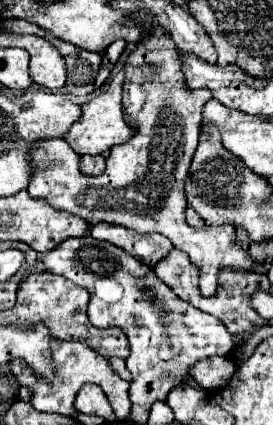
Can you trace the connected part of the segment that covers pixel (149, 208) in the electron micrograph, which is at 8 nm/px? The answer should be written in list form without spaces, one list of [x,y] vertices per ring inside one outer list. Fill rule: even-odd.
[[[159,25],[145,33],[145,39],[139,41],[135,51],[127,57],[125,65],[127,67],[125,67],[125,85],[123,85],[123,111],[135,135],[127,143],[115,145],[111,149],[111,155],[107,159],[107,169],[97,177],[85,177],[79,173],[77,155],[63,139],[39,141],[29,153],[29,159],[33,161],[31,179],[29,179],[29,195],[47,199],[49,205],[53,205],[55,209],[77,213],[89,225],[119,221],[121,227],[131,227],[131,229],[139,227],[143,231],[155,231],[169,237],[173,241],[173,247],[179,251],[185,251],[189,259],[193,261],[193,265],[201,269],[201,281],[199,281],[201,295],[211,297],[211,293],[217,291],[217,275],[221,267],[231,267],[231,269],[253,267],[251,257],[239,245],[235,245],[235,227],[221,225],[221,227],[193,229],[185,221],[185,207],[187,207],[185,177],[189,173],[189,165],[199,143],[203,105],[211,99],[211,93],[209,89],[193,91],[187,87],[185,77],[181,73],[181,53],[171,41],[169,33]]]

